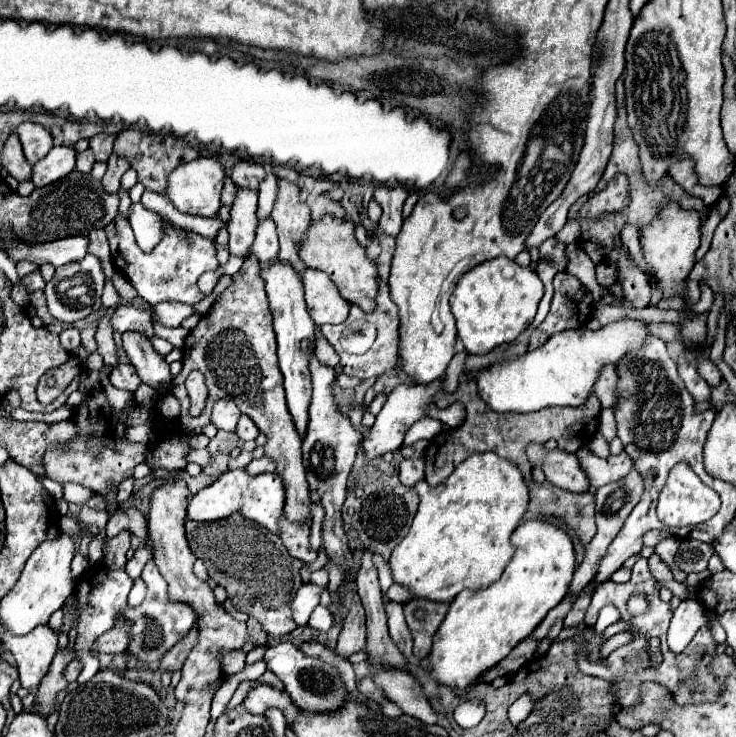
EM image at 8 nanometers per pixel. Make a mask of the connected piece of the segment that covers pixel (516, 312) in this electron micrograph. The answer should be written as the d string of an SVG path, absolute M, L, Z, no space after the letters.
M508 257L490 259L464 273L450 297L450 309L456 317L458 337L466 351L472 355L486 355L494 347L514 341L534 321L542 295L544 285L536 271L520 267Z

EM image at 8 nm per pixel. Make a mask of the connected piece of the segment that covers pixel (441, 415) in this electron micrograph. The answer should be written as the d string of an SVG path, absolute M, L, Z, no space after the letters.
M455 402L445 409L439 409L434 403L431 403L426 414L431 418L440 420L451 428L458 427L465 419L465 409L460 402Z

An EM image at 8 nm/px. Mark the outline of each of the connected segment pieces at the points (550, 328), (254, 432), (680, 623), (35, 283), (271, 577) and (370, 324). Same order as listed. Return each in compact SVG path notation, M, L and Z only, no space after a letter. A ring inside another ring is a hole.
M558 273L554 277L554 299L550 313L538 329L554 335L566 329L582 327L592 311L592 303L592 295L574 275Z
M240 415L238 419L238 427L236 427L236 435L242 439L242 441L254 441L258 437L258 427L254 425L254 421L248 417L248 415Z
M684 599L678 609L674 611L674 617L668 627L668 647L674 653L682 653L686 645L692 641L696 631L708 623L706 609L698 601Z
M34 271L34 273L30 273L28 277L22 277L20 279L20 283L32 293L32 291L42 291L44 289L44 279L42 279L42 275L40 275L40 271Z
M240 513L214 523L186 521L184 529L192 553L206 565L208 575L226 589L238 611L254 617L272 637L286 637L296 629L290 603L302 585L300 569L304 561L292 559L278 535L254 521L246 521Z
M378 283L376 309L372 313L364 313L358 305L350 305L350 315L344 323L324 325L322 333L328 343L340 355L340 367L350 377L372 379L390 371L398 363L398 309L388 295L388 285Z

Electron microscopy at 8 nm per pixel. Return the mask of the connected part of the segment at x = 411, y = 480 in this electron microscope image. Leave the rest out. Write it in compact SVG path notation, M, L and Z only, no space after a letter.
M402 459L398 467L400 481L408 487L414 487L416 481L424 479L424 461L422 459Z

